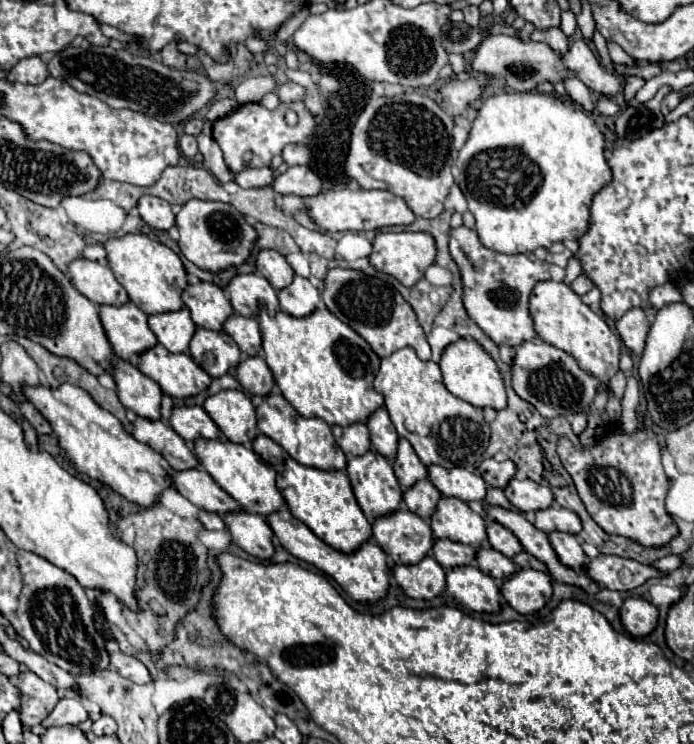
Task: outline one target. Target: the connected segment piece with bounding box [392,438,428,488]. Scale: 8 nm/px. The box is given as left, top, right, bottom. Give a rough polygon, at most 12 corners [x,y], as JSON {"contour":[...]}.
{"contour":[[398,442],[392,468],[402,488],[428,476],[410,442]]}

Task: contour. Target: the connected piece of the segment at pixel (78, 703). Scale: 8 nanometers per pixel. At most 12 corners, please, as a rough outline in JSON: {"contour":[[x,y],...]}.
{"contour":[[78,696],[62,698],[42,722],[50,726],[78,726],[88,712]]}

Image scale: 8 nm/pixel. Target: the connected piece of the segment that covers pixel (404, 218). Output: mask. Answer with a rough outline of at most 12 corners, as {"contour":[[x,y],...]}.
{"contour":[[384,190],[304,198],[328,232],[406,226],[414,212]]}

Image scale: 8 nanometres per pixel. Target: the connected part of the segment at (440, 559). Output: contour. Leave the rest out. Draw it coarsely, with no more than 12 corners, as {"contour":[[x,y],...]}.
{"contour":[[436,540],[432,554],[446,570],[474,564],[476,548]]}

